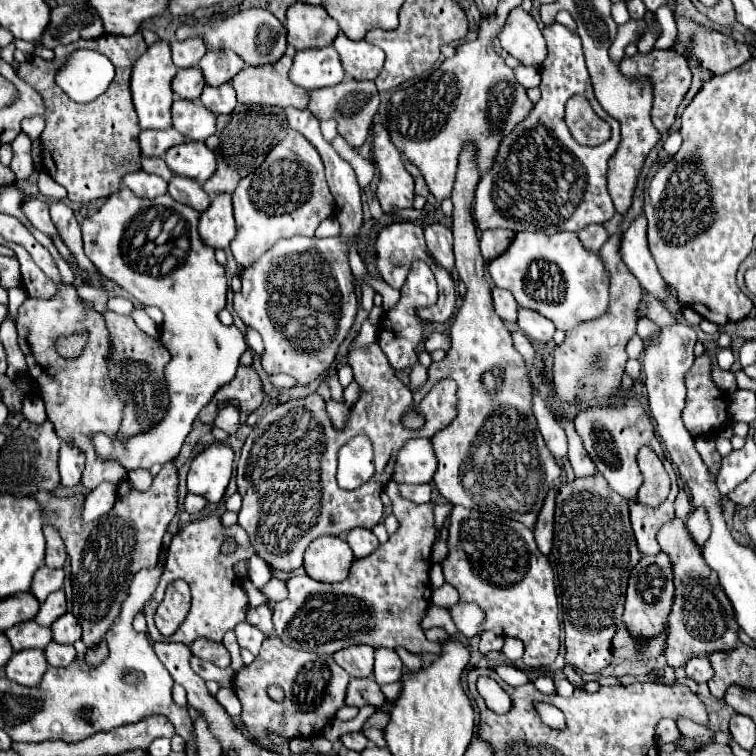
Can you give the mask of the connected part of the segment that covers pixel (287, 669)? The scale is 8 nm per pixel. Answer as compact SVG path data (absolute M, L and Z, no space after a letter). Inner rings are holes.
M273 635L263 641L261 653L255 657L255 661L239 669L233 689L243 705L241 719L249 733L249 741L265 749L265 733L277 733L285 739L311 739L321 735L323 727L335 719L337 709L345 705L343 699L347 683L349 675L335 665L331 655L325 657L319 653L289 649L277 635ZM267 685L281 687L285 691L285 699L273 701L267 695Z

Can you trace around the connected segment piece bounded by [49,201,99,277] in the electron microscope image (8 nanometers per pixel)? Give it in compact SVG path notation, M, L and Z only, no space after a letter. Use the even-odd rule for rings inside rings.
M53 201L49 205L51 211L51 221L57 227L59 237L63 239L63 243L69 247L69 251L73 253L77 265L87 273L87 275L97 275L99 271L95 269L95 265L85 257L83 253L83 243L81 243L81 227L75 219L75 213L63 203L63 201Z

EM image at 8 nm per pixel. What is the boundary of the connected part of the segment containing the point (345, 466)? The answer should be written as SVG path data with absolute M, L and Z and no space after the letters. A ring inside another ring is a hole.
M353 437L339 449L337 483L343 489L357 489L375 475L373 449L367 437Z

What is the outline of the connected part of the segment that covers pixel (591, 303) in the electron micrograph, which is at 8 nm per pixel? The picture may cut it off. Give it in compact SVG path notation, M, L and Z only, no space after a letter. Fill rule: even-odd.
M517 233L511 247L493 259L487 271L491 283L511 291L519 307L541 313L561 331L601 317L609 309L609 271L599 253L581 245L577 233Z

